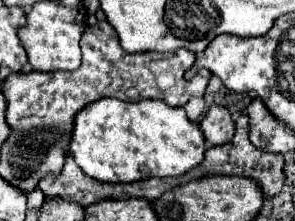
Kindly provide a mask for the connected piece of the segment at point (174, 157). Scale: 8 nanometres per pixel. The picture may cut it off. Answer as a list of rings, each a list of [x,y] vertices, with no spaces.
[[[100,98],[86,106],[74,120],[70,150],[82,172],[100,182],[130,184],[152,176],[180,176],[204,160],[206,140],[198,124],[188,120],[184,108],[170,108],[162,100],[124,102],[116,98]]]

